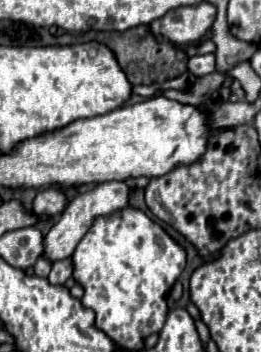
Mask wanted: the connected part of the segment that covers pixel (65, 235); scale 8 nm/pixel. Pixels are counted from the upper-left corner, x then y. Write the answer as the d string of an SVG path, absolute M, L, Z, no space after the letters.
M108 181L108 183L100 183L98 187L94 187L92 191L86 191L82 195L76 195L66 211L56 219L56 223L52 225L50 233L46 235L44 243L46 243L46 249L44 249L44 255L50 259L50 261L60 261L60 259L66 259L74 253L74 247L78 247L78 243L82 241L82 235L86 235L86 231L90 229L90 223L96 219L96 217L102 217L102 215L108 215L112 211L120 211L120 209L126 209L130 205L130 197L132 197L132 189L122 183L122 181Z

